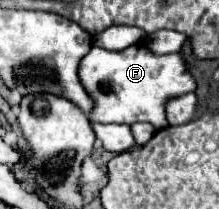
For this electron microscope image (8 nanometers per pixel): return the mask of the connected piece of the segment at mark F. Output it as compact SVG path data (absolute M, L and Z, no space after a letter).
M136 43L122 51L106 51L94 45L80 63L80 79L90 97L96 101L90 121L126 125L146 121L156 129L169 126L165 111L170 99L196 91L196 79L188 71L182 55L170 53L158 57L150 51L148 43Z

